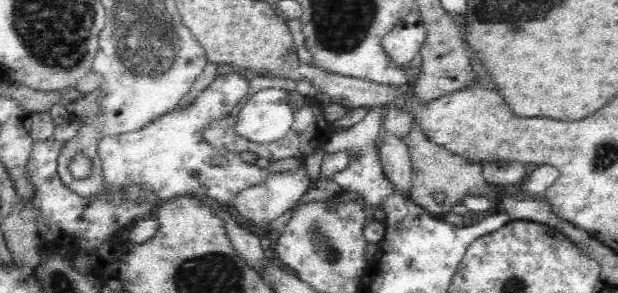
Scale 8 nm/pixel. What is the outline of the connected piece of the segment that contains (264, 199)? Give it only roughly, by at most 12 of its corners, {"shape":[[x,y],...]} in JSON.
{"shape":[[304,157],[240,191],[233,207],[264,230],[292,210],[311,181]]}

